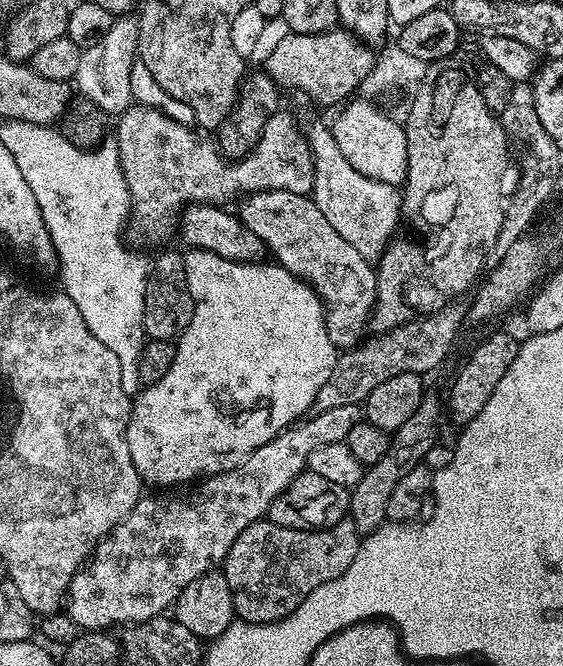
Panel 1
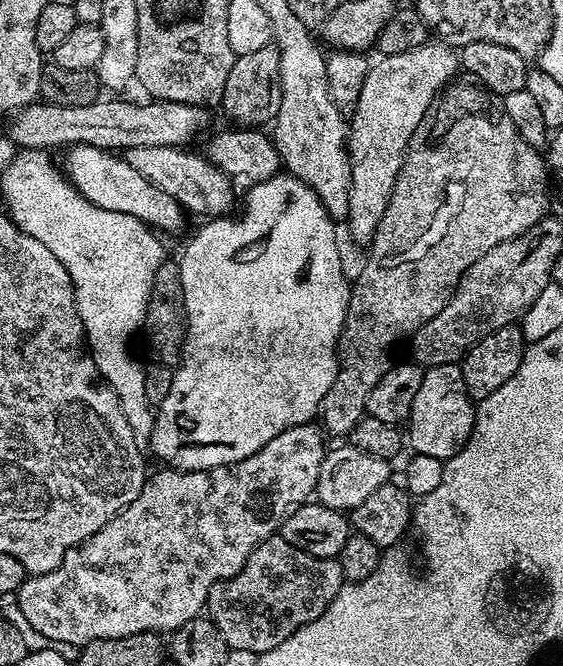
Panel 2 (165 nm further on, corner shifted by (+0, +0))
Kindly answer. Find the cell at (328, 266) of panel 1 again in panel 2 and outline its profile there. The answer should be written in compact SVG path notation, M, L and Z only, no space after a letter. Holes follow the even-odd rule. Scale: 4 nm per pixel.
M146 146L145 148L130 148L123 153L123 158L130 166L134 166L134 170L138 170L138 174L142 174L142 178L150 178L150 182L154 182L154 186L158 186L158 190L166 190L166 194L170 194L172 198L177 200L179 204L189 213L197 212L198 215L204 216L200 218L224 218L233 211L232 207L237 207L238 196L236 200L236 192L232 189L234 184L233 177L228 173L216 168L208 161L207 155L196 152L188 152L185 147L167 148L166 146Z

